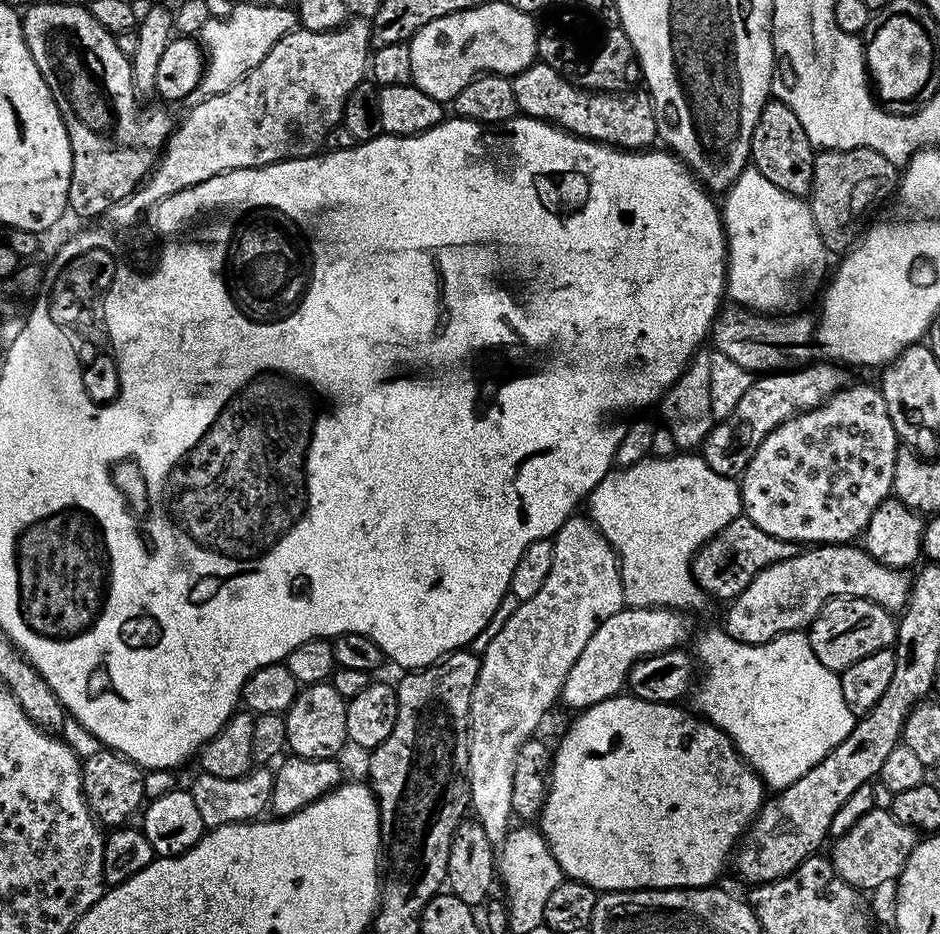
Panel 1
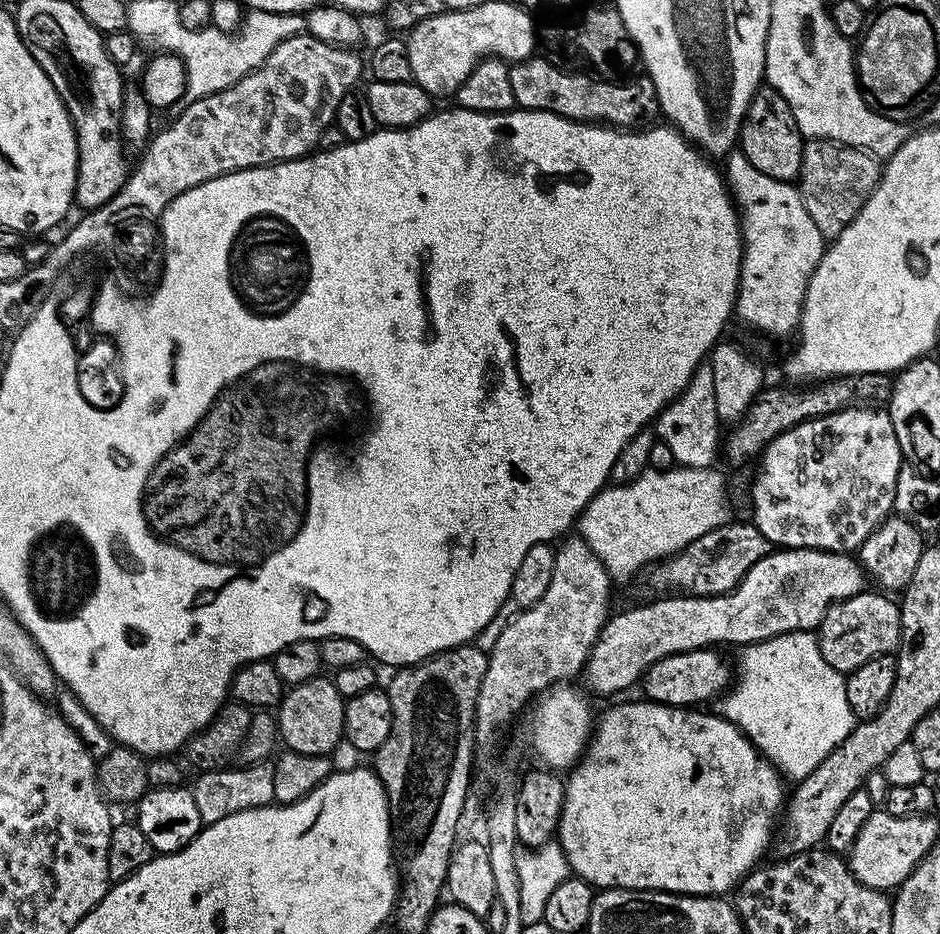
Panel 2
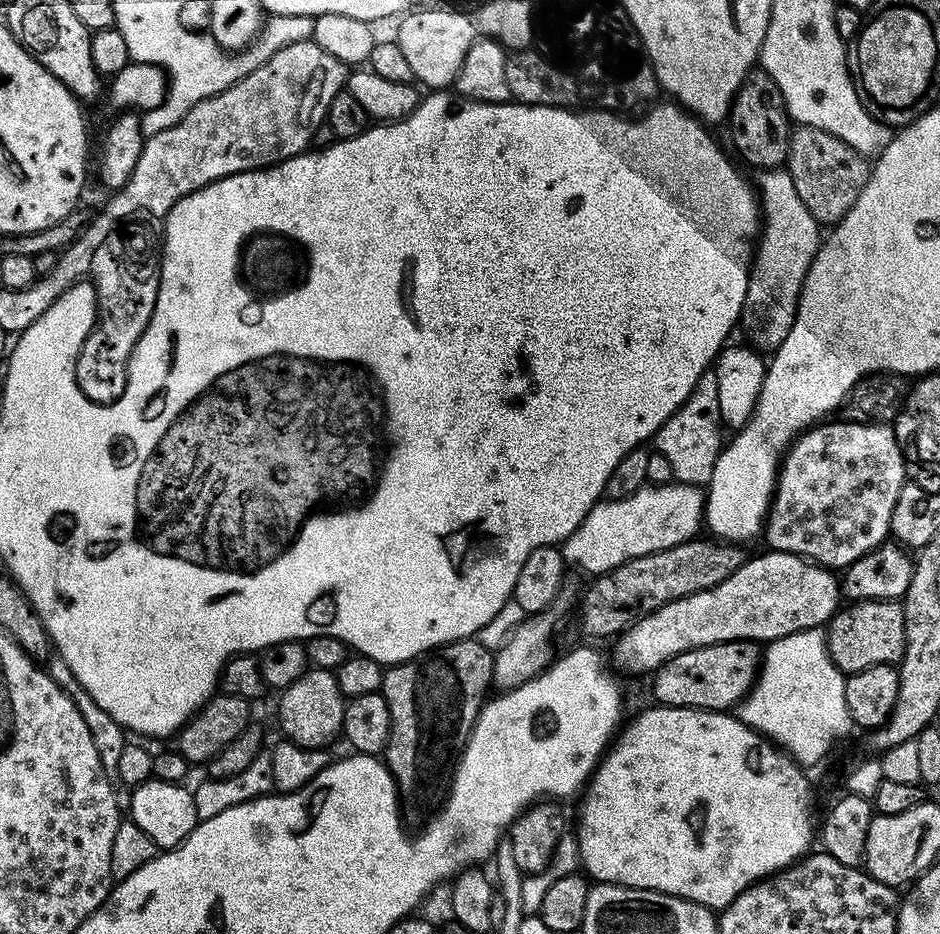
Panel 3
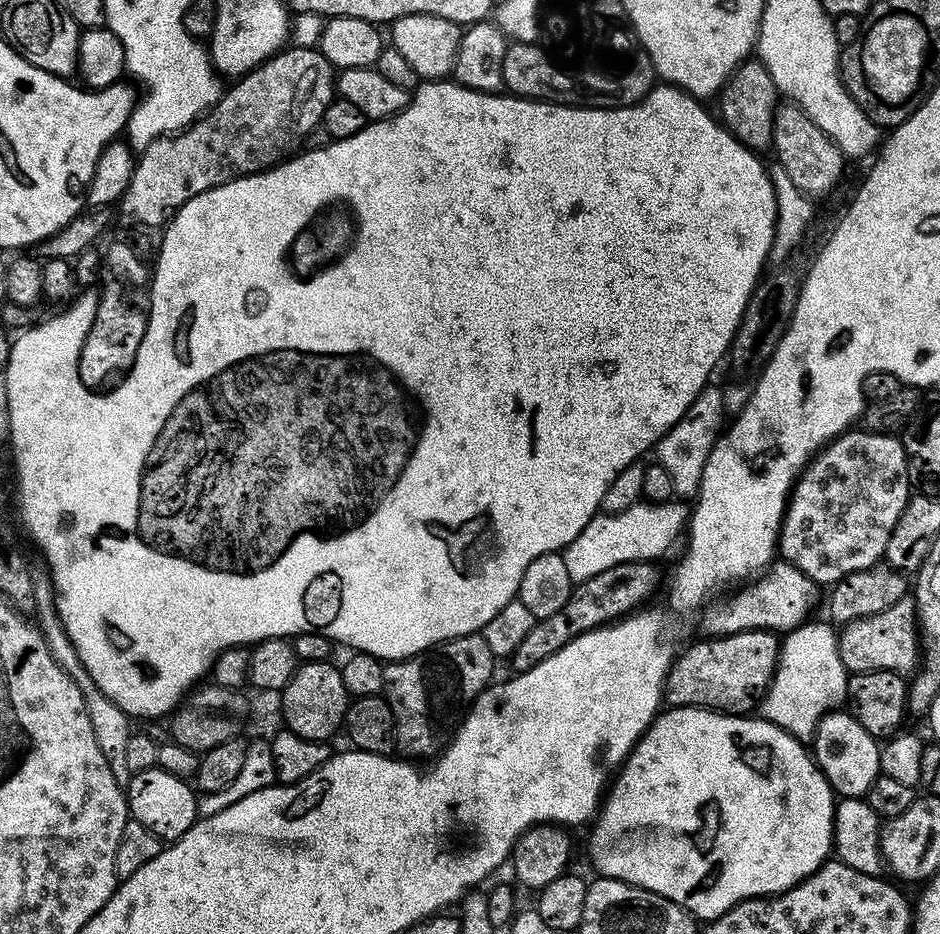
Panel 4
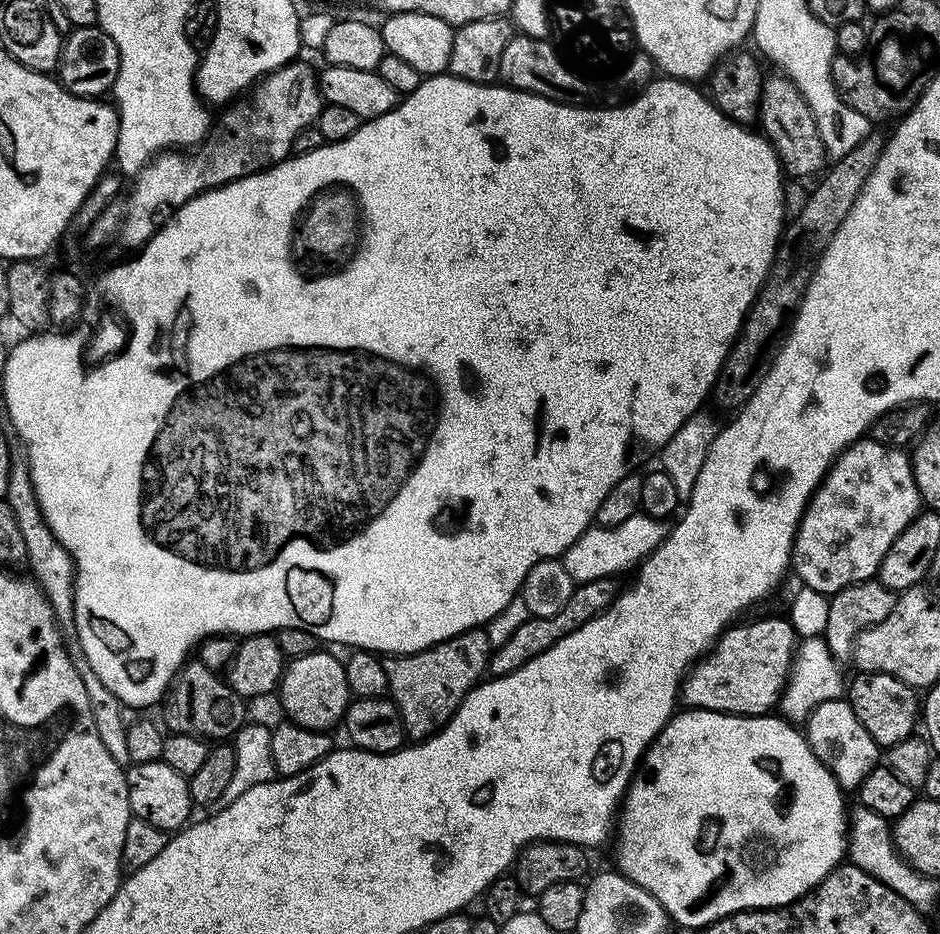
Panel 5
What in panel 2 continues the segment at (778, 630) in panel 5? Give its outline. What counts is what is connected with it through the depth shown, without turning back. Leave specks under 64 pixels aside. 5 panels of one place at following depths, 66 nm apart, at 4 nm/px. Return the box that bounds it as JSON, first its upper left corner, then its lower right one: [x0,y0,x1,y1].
[642,647,734,708]

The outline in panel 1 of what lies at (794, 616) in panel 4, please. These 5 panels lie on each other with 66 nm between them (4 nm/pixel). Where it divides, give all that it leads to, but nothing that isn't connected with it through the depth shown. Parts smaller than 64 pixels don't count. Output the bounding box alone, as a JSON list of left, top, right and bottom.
[560,543,912,710]

